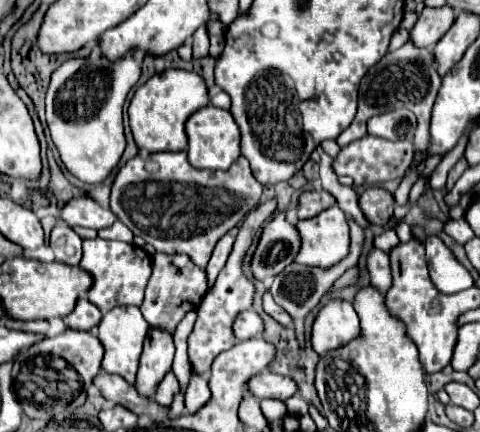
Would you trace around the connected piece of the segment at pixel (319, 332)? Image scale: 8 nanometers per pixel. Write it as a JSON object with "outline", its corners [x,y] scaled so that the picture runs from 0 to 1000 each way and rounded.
{"outline":[[[692,692],[675,701],[650,748],[650,808],[667,822],[708,799],[721,799],[729,780],[750,771],[746,729],[729,697]]]}

